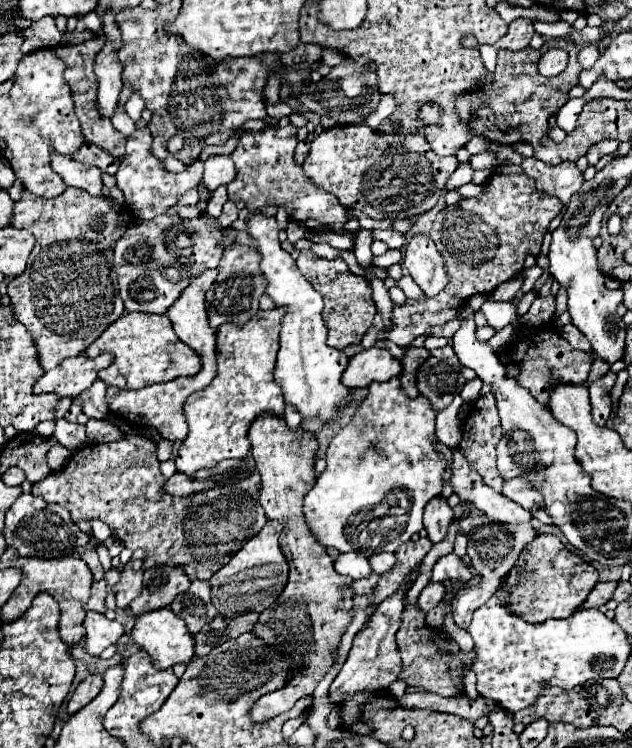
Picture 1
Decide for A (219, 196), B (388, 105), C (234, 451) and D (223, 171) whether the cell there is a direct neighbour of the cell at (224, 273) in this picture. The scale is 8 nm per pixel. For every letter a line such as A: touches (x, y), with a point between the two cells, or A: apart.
A: apart
B: apart
C: touches (237, 325)
D: apart

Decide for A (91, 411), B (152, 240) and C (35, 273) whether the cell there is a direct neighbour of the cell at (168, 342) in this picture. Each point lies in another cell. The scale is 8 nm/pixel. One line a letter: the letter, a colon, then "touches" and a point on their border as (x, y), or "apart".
A: touches (102, 381)
B: touches (145, 311)
C: touches (103, 331)

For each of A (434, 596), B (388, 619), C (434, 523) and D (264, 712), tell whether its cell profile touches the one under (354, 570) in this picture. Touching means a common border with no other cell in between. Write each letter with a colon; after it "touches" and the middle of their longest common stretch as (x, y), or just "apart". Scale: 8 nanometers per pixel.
A: apart
B: apart
C: apart
D: touches (341, 573)

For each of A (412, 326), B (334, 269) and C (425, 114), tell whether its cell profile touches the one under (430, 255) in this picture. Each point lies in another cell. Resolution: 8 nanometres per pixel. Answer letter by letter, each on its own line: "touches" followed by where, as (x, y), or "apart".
A: touches (443, 267)
B: apart
C: apart

